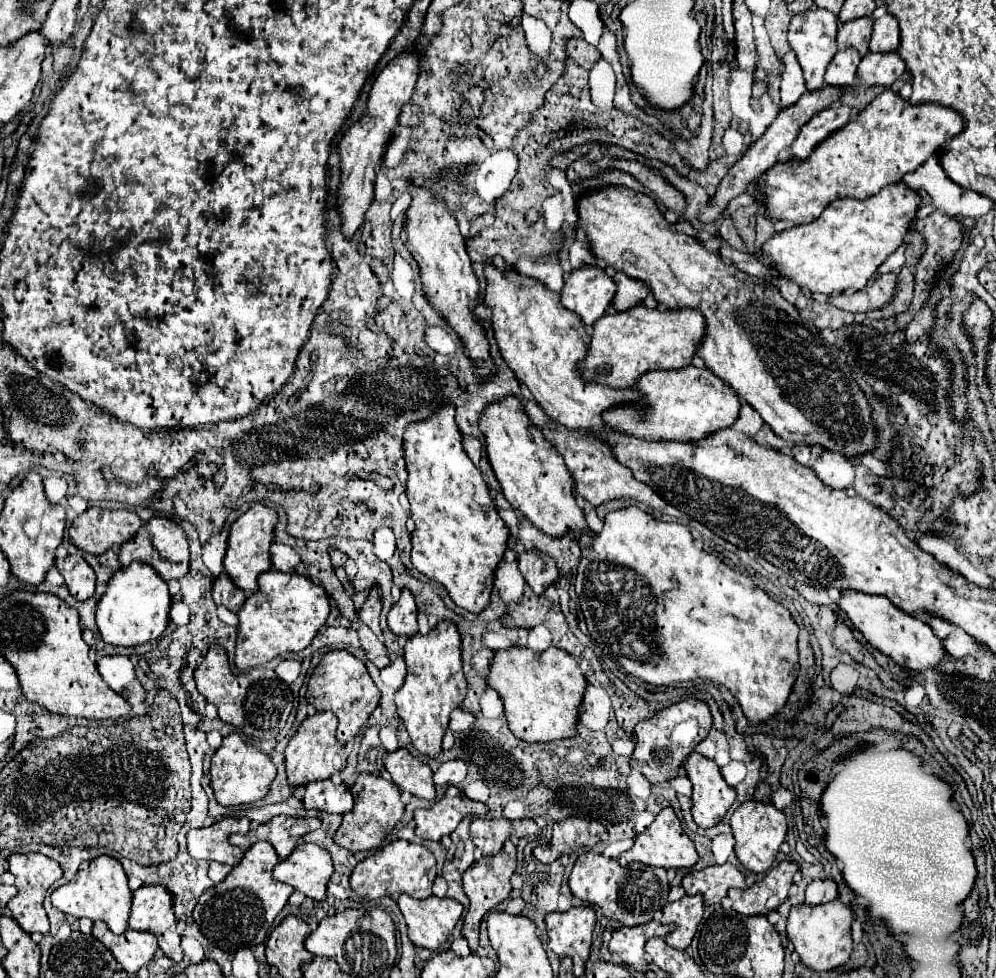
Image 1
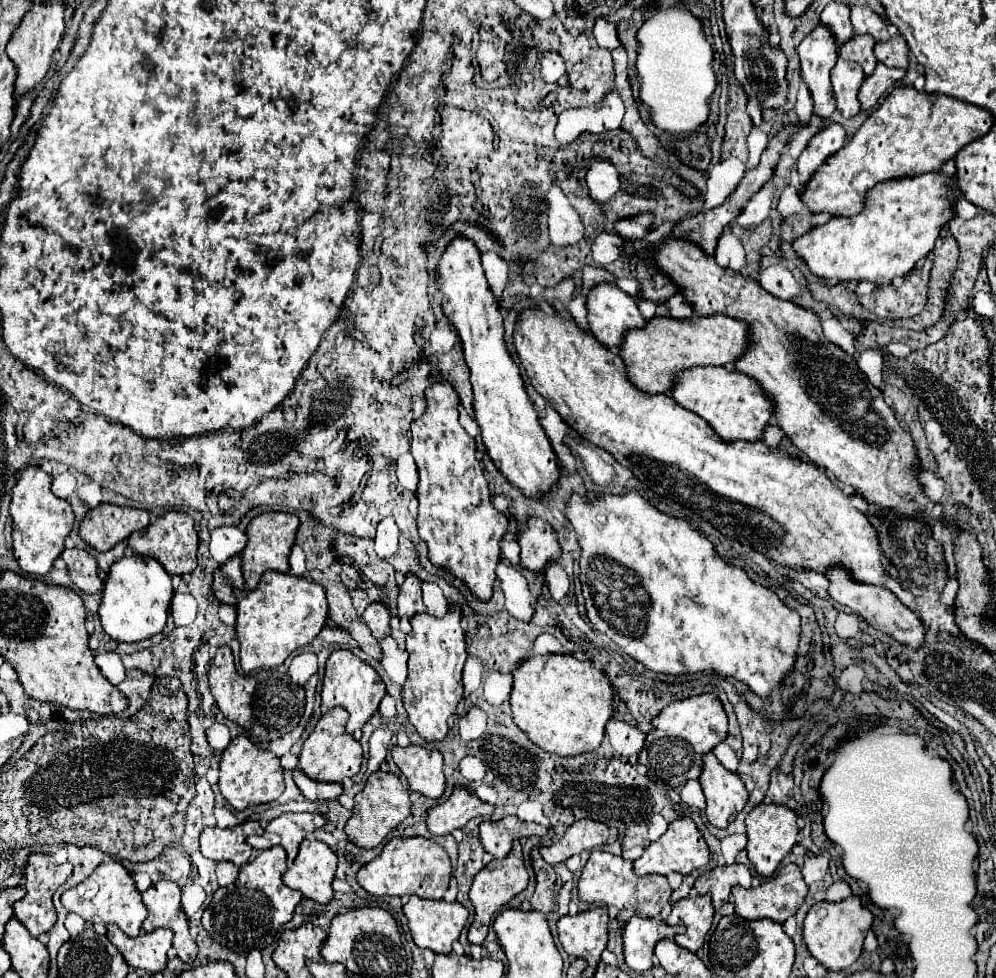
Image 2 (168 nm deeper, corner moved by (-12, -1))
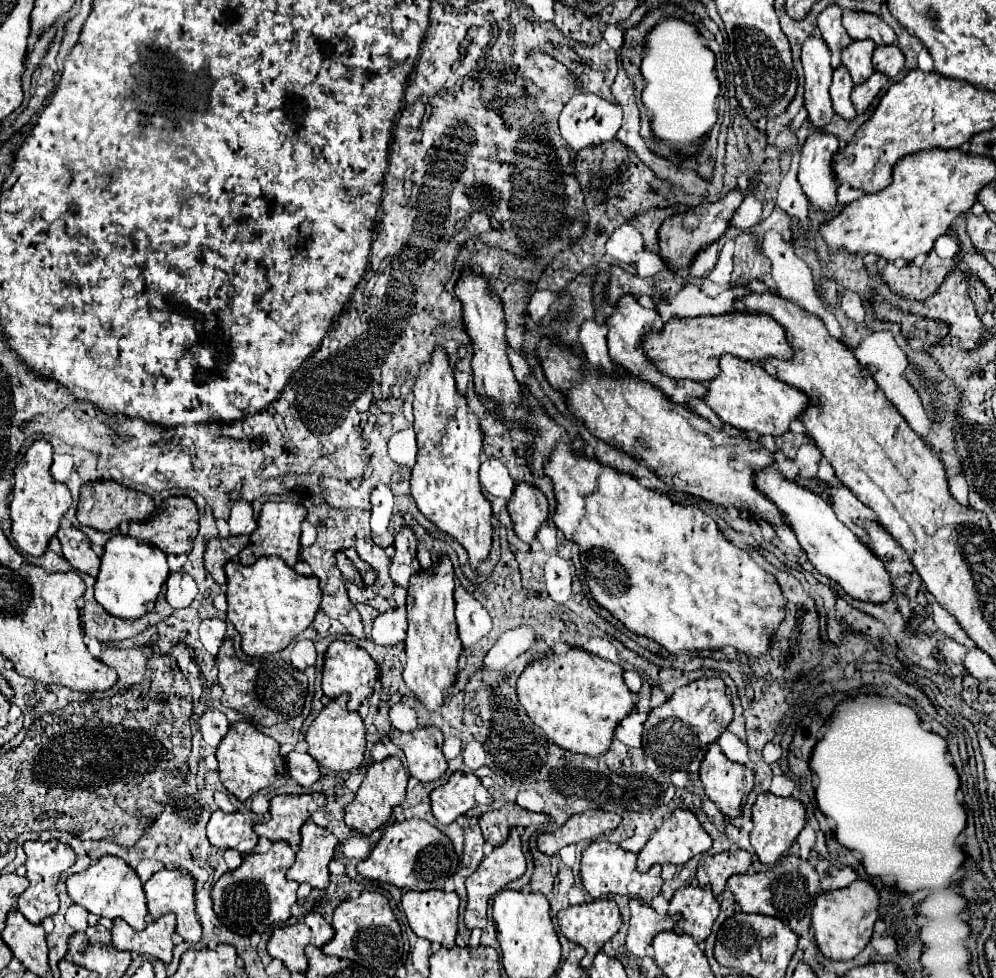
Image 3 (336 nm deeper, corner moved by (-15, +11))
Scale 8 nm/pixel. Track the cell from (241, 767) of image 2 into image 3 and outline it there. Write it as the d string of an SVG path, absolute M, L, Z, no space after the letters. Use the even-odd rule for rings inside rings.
M244 720L228 728L226 736L216 748L216 758L218 758L220 782L228 788L228 792L232 792L242 802L246 802L258 790L272 786L276 778L286 770L284 758L280 756L280 744L274 738L258 732L250 722Z

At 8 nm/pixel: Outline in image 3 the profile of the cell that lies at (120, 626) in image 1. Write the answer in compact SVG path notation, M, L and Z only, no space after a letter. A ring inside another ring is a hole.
M116 534L104 544L104 554L100 558L100 572L94 584L94 598L102 608L106 608L114 616L126 620L140 618L154 608L168 574L170 570L166 564L166 554L160 548L136 540L132 536Z

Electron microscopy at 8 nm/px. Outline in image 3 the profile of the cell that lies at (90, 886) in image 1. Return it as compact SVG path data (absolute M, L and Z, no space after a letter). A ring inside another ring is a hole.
M104 856L96 864L92 864L88 870L68 876L66 890L68 890L68 896L76 904L84 906L88 912L92 912L96 916L106 916L110 920L122 918L134 930L146 928L148 910L146 910L146 896L142 890L142 882L140 882L138 874L122 858Z

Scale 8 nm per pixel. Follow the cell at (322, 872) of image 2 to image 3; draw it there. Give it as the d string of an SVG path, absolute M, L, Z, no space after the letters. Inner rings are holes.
M314 822L302 826L302 844L296 852L296 862L288 868L286 878L306 882L312 888L328 888L328 862L336 850L336 836Z

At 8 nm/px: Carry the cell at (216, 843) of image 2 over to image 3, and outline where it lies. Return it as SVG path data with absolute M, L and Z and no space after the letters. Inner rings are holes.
M216 810L212 813L207 824L206 833L210 844L216 848L234 848L242 856L252 854L259 836L254 832L254 826L258 823L266 823L271 815L257 815L251 811L246 813L224 813Z

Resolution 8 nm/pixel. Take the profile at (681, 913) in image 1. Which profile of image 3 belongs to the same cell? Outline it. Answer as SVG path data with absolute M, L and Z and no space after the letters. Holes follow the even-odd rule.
M684 886L674 892L668 910L682 916L674 928L676 934L690 934L696 942L702 942L710 936L720 904L708 886Z

